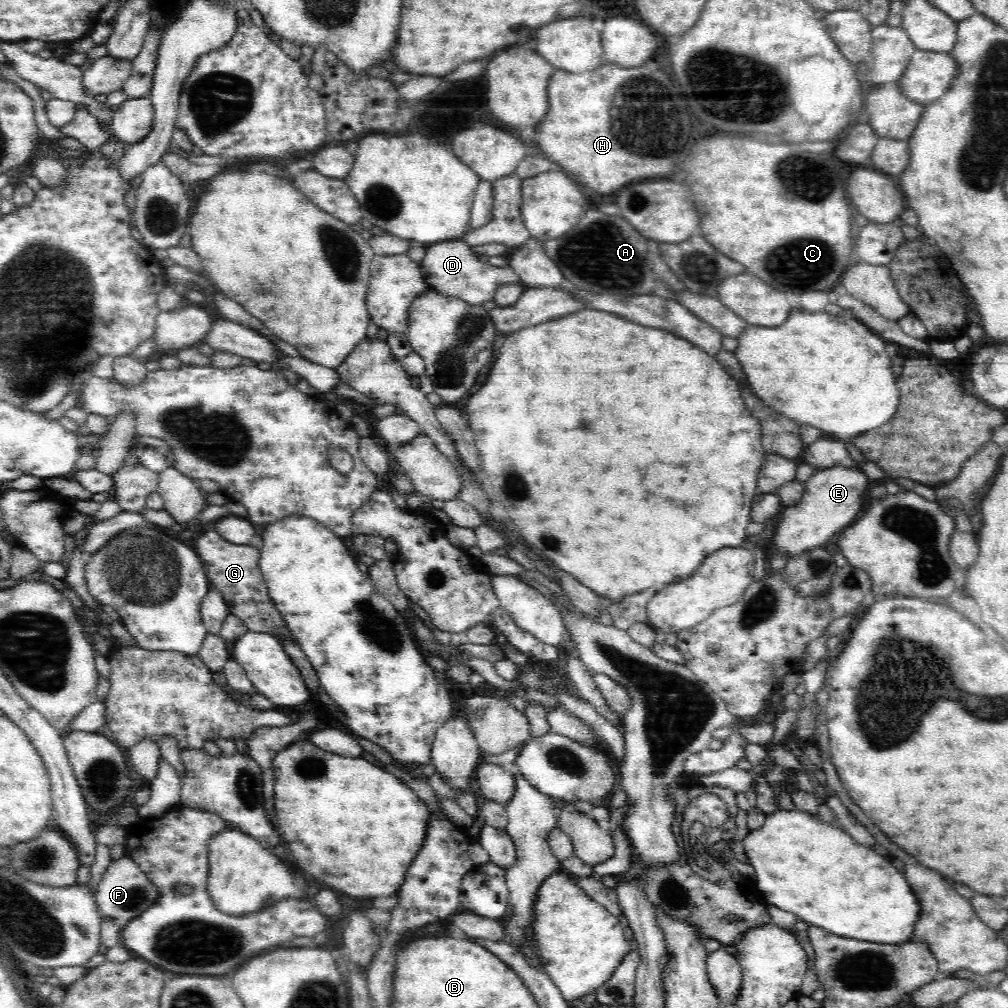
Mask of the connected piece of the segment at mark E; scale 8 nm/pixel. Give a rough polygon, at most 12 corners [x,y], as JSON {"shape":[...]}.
{"shape":[[860,467],[817,469],[771,542],[790,559],[862,512]]}

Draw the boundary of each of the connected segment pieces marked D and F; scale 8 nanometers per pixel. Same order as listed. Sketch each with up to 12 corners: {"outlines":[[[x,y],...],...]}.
{"outlines":[[[462,238],[429,244],[420,263],[436,291],[473,305],[520,278]],[[128,856],[111,861],[95,894],[121,929],[149,910],[158,888]]]}

